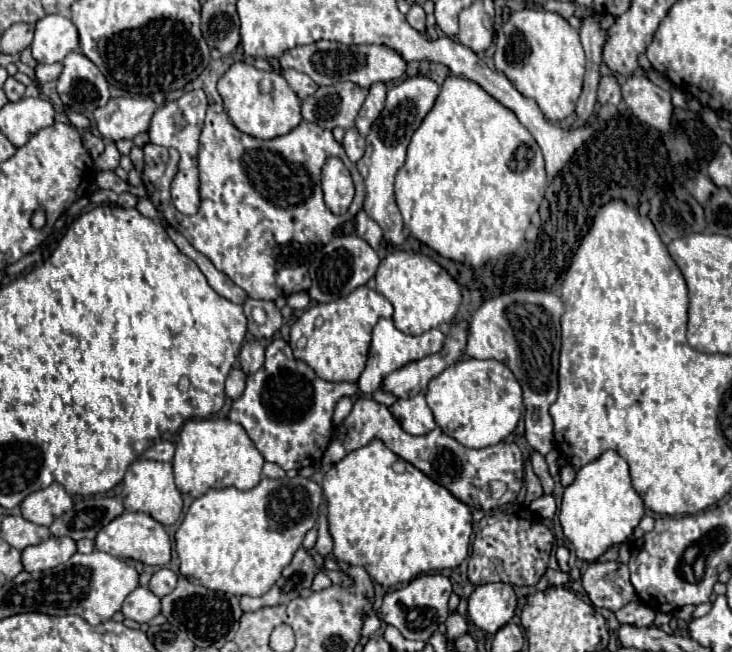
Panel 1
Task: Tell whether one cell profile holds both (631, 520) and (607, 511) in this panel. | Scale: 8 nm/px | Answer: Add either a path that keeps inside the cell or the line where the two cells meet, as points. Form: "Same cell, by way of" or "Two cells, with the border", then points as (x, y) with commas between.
Same cell, by way of (631, 519)

